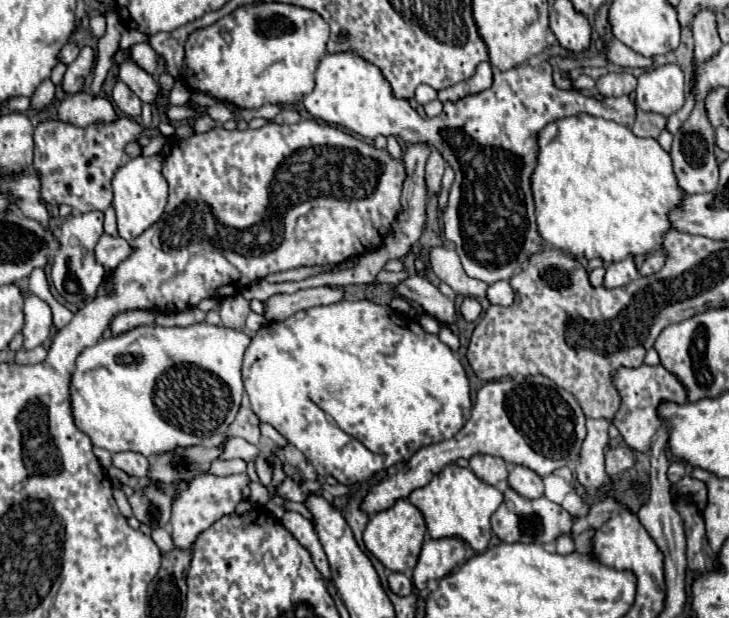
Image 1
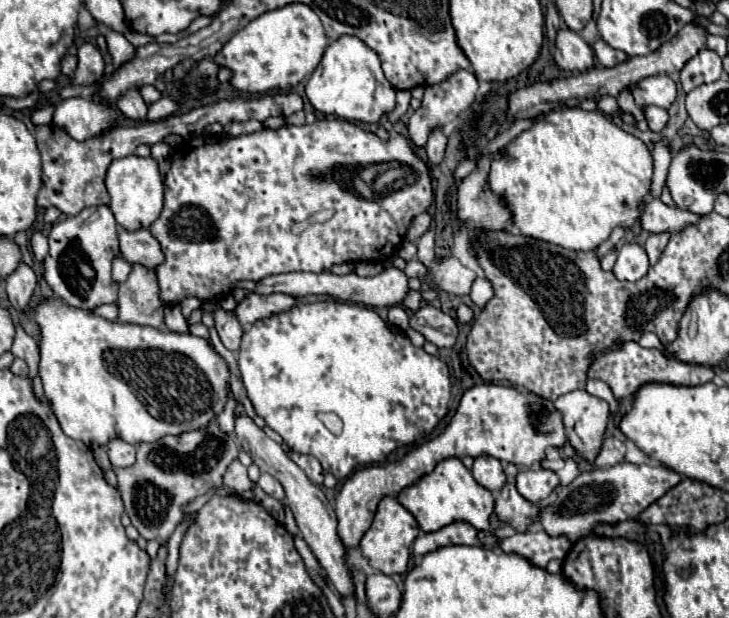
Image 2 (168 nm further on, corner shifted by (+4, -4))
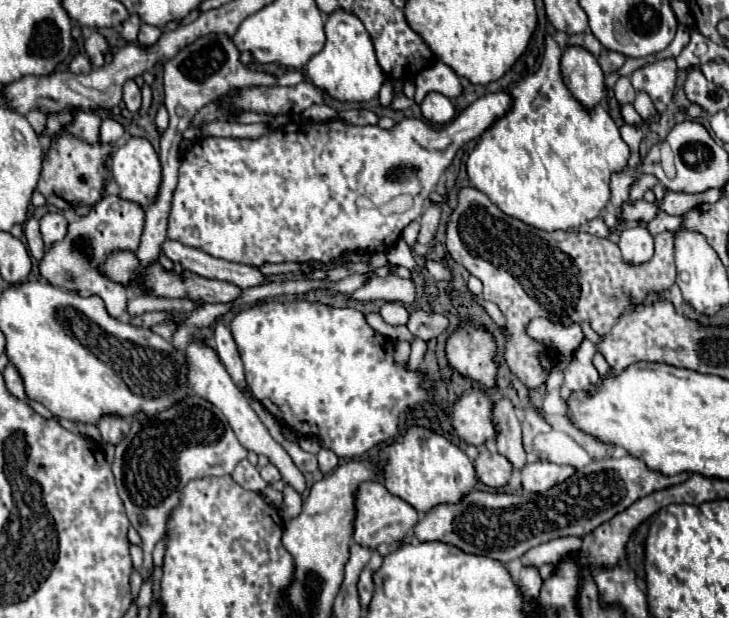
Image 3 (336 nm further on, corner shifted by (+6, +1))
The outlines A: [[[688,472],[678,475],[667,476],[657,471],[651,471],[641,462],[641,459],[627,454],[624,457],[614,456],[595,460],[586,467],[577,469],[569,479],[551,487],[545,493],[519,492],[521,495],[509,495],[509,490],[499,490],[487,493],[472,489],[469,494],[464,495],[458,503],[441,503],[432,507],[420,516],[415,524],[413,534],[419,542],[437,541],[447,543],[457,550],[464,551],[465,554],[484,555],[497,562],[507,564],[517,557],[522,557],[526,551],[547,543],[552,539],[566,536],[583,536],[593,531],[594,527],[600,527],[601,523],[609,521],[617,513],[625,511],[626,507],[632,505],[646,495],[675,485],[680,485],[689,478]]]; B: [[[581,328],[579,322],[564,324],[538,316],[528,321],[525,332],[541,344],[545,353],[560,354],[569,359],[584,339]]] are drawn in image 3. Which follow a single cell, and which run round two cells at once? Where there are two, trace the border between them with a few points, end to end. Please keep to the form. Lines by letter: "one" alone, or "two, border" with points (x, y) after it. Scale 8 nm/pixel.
A: one
B: one

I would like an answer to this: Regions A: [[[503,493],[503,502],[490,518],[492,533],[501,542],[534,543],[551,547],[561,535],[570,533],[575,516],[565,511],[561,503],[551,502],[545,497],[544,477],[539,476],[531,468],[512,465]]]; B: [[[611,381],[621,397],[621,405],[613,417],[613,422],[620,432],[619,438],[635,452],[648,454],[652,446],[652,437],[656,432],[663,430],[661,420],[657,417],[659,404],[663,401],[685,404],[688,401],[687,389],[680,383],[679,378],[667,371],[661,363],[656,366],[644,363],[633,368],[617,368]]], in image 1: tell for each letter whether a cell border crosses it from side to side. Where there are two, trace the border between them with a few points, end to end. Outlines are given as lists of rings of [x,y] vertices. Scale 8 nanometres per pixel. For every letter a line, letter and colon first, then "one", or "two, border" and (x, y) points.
A: two, border (506, 486), (512, 487), (524, 497), (536, 498), (543, 495)
B: one

